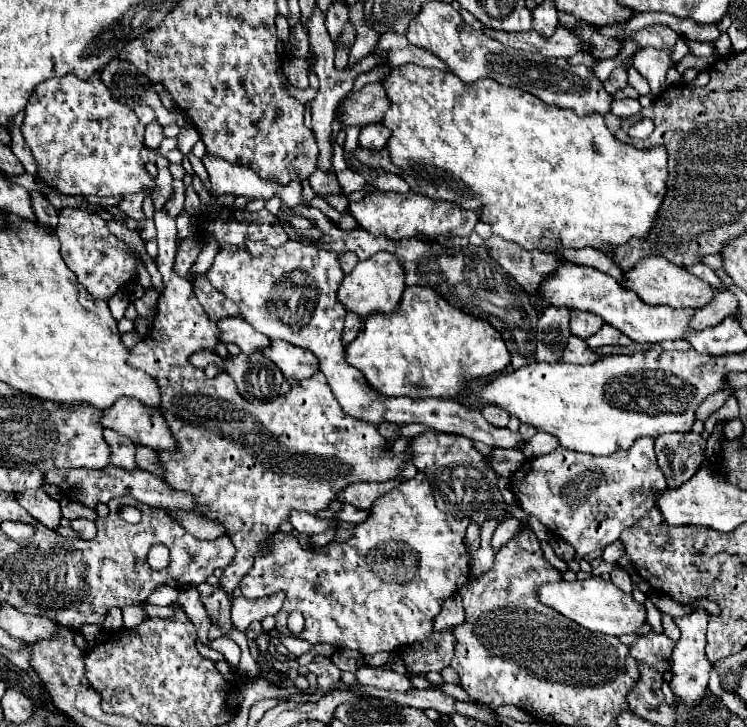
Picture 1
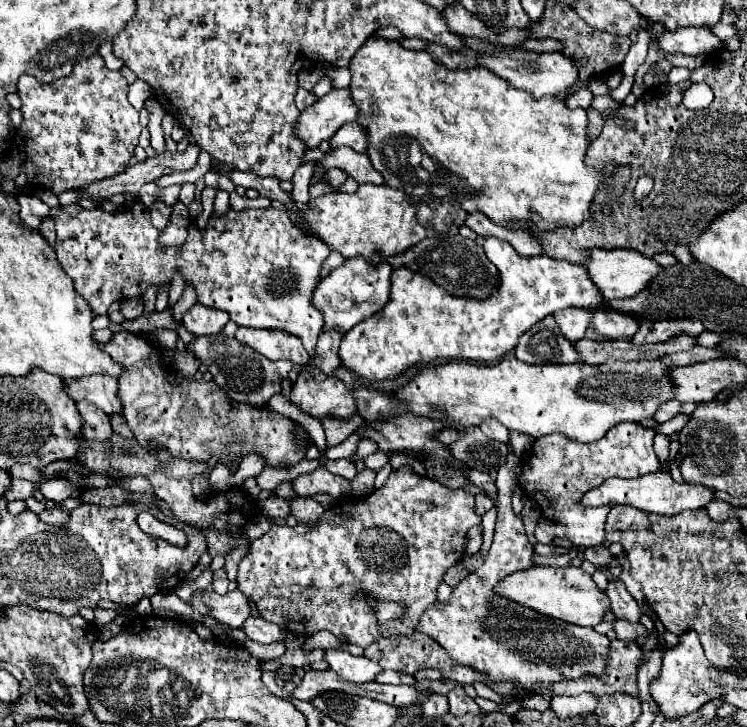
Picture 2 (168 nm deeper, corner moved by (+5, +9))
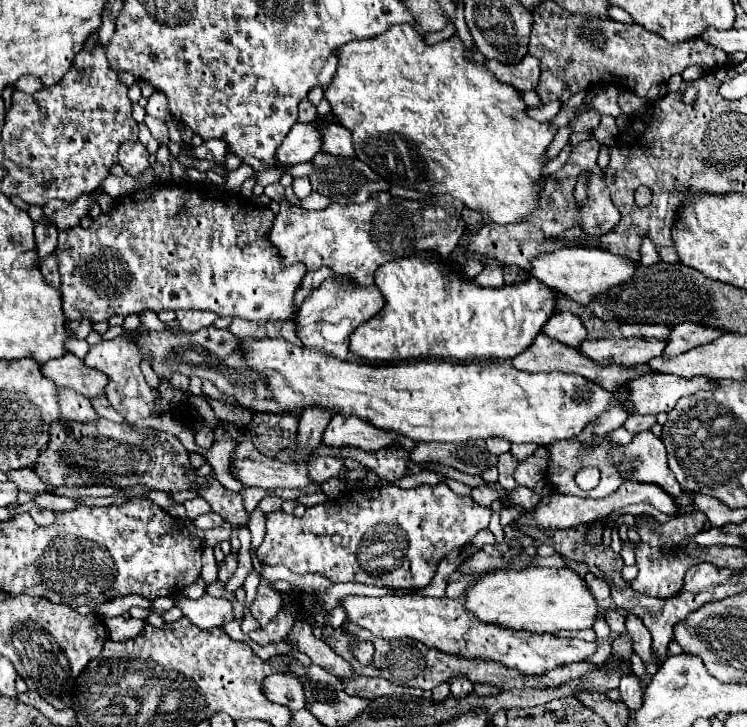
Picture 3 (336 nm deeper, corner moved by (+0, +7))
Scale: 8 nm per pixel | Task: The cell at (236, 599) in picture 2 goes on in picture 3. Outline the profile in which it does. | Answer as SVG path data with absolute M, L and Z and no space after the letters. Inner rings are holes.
M176 594L174 596L174 606L180 608L182 614L202 630L222 626L222 624L234 620L232 604L224 602L222 598L212 598L208 594L204 594L198 600L192 600L192 598L186 598L182 594Z

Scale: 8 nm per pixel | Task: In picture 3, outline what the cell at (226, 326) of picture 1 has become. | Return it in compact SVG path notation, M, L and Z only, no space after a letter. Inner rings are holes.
M176 312L176 320L180 322L180 328L186 332L198 332L202 328L208 328L216 318L218 316L214 316L214 312Z

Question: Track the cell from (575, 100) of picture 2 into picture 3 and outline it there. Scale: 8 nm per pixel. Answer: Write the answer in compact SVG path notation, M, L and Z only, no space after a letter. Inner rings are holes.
M558 102L540 104L540 106L532 106L532 108L528 108L526 114L528 114L530 118L538 120L538 122L548 122L548 120L552 120L552 118L560 112L560 106L562 106L562 104L558 104Z

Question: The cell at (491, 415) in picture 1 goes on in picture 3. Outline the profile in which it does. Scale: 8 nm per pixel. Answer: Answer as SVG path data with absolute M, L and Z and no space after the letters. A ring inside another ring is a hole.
M490 438L490 440L486 440L486 446L490 448L490 452L494 452L494 456L510 452L510 442L502 440L502 438Z

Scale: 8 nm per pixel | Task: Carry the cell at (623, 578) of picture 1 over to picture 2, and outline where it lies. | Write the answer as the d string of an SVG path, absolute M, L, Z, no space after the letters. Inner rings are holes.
M621 580L617 582L609 582L607 586L607 594L611 598L611 606L613 606L613 614L617 618L629 620L629 622L639 622L639 616L643 614L641 608L637 606L637 600L629 594L629 590L625 588L625 584Z

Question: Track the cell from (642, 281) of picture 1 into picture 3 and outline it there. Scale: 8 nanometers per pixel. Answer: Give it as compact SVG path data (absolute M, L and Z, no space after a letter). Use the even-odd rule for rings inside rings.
M566 246L566 248L560 248L556 252L536 256L530 262L530 274L536 280L540 280L542 284L546 284L548 288L552 288L560 294L566 294L568 298L572 298L580 304L588 304L594 296L600 296L608 288L614 288L620 282L628 280L634 274L634 262L624 258L624 256L602 250L602 248L572 248L572 246Z

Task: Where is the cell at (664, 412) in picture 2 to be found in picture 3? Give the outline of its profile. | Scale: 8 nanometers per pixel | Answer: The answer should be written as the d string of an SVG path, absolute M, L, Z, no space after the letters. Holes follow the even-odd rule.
M628 416L628 420L622 424L622 428L636 434L642 430L650 430L650 426L654 422L656 422L656 416Z

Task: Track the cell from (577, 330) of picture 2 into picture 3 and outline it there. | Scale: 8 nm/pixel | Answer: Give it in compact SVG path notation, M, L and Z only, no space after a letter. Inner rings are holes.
M558 312L550 316L550 320L544 324L542 332L550 336L552 340L558 340L570 348L578 348L578 344L586 338L586 328L582 320L570 312Z

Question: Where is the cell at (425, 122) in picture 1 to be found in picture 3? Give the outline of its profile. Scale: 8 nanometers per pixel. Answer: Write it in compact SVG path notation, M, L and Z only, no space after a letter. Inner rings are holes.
M396 24L394 28L384 32L382 36L344 44L342 48L338 48L338 72L336 72L334 80L328 84L328 88L324 90L324 98L330 104L330 116L334 118L334 122L342 124L352 134L356 158L370 164L370 168L374 168L374 172L378 172L378 176L382 176L390 184L410 188L410 190L430 192L430 194L434 194L434 192L444 194L446 192L452 198L464 202L472 210L488 212L490 218L498 224L524 222L526 216L532 214L534 208L538 208L538 198L540 198L542 186L534 186L534 182L544 182L544 178L540 174L542 168L546 166L544 152L546 152L548 144L552 142L556 128L550 122L540 124L540 122L528 118L524 114L526 104L522 100L522 94L518 90L514 90L510 84L496 80L496 76L492 72L488 72L488 68L484 64L466 62L464 60L464 44L458 36L452 36L452 38L438 42L438 44L426 44L424 38L414 28L410 28L410 24Z

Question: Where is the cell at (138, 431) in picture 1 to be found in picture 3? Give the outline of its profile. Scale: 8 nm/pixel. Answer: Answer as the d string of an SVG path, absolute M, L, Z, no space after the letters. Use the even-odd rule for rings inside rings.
M70 352L42 364L42 374L54 380L58 388L72 388L76 392L82 392L86 398L100 396L106 388L106 376L94 368L88 368L84 360Z

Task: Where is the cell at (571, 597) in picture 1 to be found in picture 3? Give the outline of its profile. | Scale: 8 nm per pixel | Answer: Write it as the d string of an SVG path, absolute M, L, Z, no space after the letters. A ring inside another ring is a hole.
M524 568L524 570L498 570L480 576L466 586L466 612L480 622L498 624L512 630L526 632L558 632L582 630L596 622L598 606L586 582L570 568Z

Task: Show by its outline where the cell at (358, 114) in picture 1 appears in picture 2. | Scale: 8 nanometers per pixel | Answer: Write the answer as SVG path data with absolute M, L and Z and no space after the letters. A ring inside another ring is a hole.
M335 88L301 112L297 122L297 136L305 140L309 148L315 148L323 140L329 140L345 122L355 122L355 118L357 106L353 106L349 90Z

